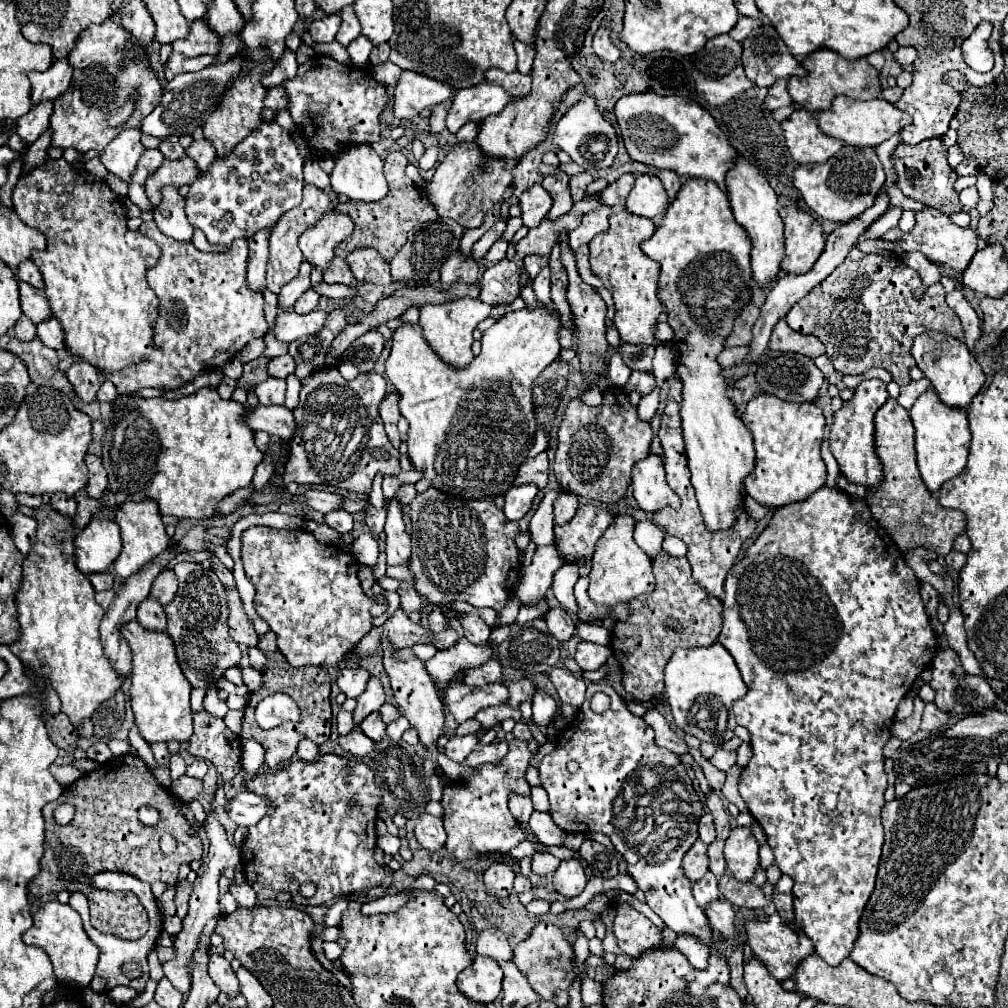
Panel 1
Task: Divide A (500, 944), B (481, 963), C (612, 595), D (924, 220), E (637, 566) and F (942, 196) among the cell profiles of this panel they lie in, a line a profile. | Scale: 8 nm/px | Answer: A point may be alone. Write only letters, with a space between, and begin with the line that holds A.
A
B
C E
D
F

